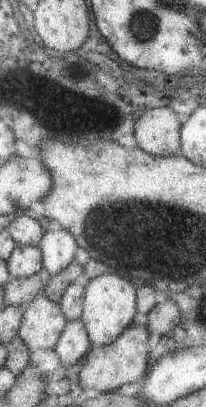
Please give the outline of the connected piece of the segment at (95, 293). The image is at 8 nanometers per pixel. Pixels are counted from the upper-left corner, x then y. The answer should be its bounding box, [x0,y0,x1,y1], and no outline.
[81,274,157,346]

